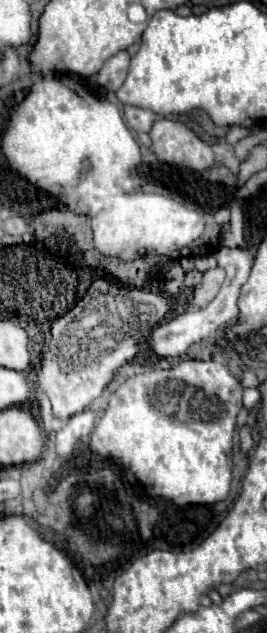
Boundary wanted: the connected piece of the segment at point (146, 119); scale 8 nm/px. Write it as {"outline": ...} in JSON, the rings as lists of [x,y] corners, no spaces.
{"outline":[[[125,106],[125,118],[127,118],[127,124],[135,130],[135,132],[149,132],[157,114],[153,110],[145,110],[145,108],[139,108],[139,106]]]}

